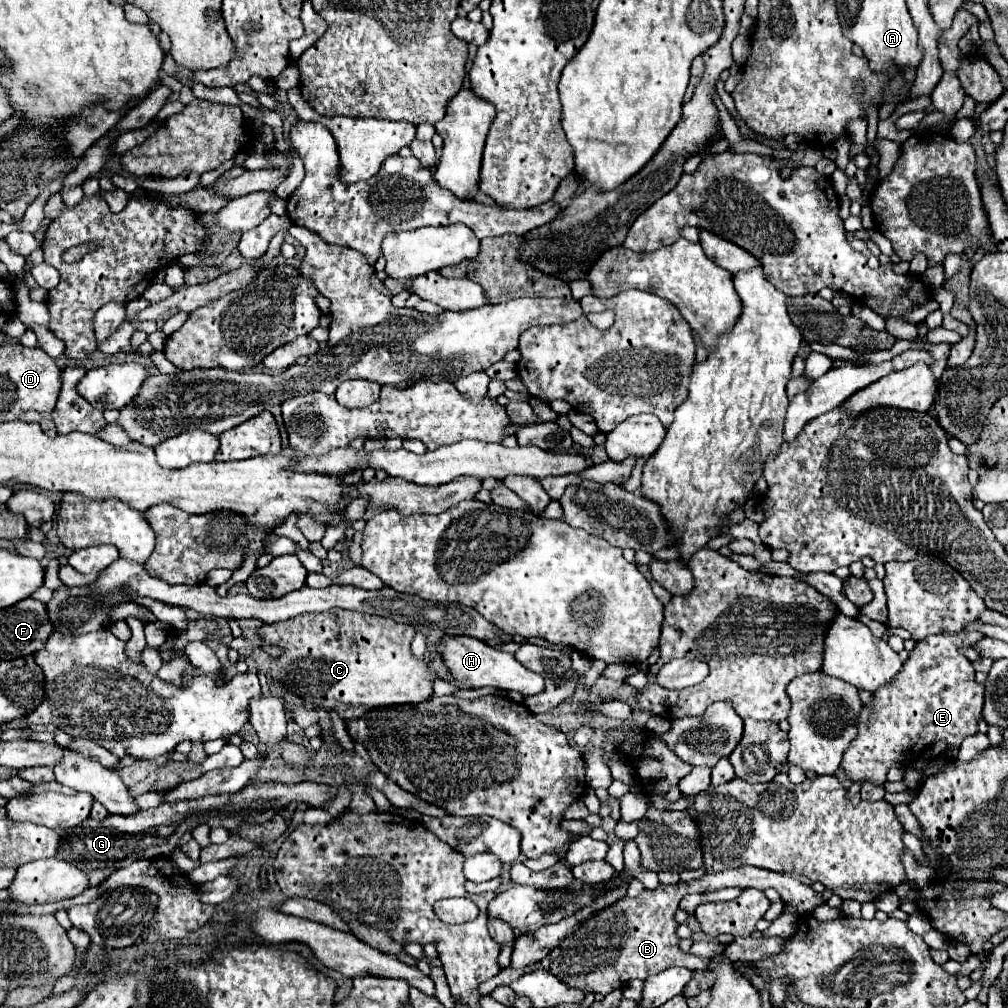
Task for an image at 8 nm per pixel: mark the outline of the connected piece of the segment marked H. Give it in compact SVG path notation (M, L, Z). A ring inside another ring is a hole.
M447 637L437 645L439 653L443 655L445 665L453 673L457 681L461 681L467 689L479 689L479 687L495 687L495 689L513 689L521 695L537 695L545 691L545 679L527 667L523 667L513 655L503 653L499 649L489 647L487 643L473 639L473 637Z

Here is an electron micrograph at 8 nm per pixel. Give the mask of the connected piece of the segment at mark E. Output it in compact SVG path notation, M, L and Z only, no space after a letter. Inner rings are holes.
M965 629L957 635L931 635L915 645L901 673L873 695L873 707L863 707L857 719L859 735L841 761L851 781L883 785L887 781L887 769L893 763L903 763L907 751L919 753L941 739L945 739L947 745L959 747L967 735L977 733L977 721L983 709L983 687L975 683L975 669L959 649L983 637L981 631Z

